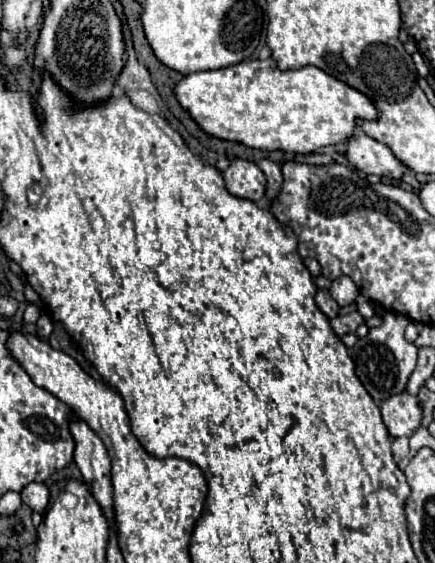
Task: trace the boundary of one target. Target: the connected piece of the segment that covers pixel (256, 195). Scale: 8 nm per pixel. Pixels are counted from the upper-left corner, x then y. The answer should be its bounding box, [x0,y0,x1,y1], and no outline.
[224,159,266,201]

